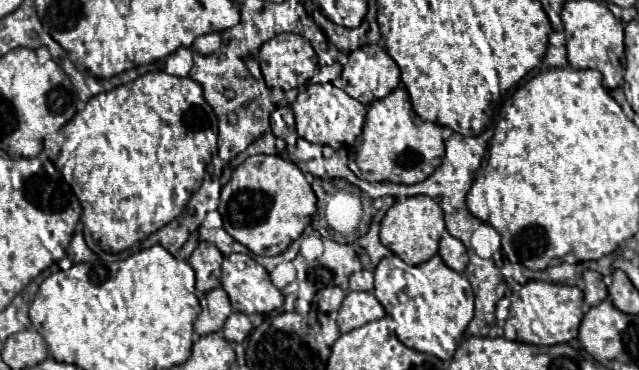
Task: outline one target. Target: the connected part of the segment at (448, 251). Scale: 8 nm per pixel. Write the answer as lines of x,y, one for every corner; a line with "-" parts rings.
444,232
442,240
440,240
440,250
438,254
442,256
442,260
448,264
448,268
456,270
456,272
464,272
466,270
466,264
468,264
468,252
466,252
466,246
450,236
448,232

